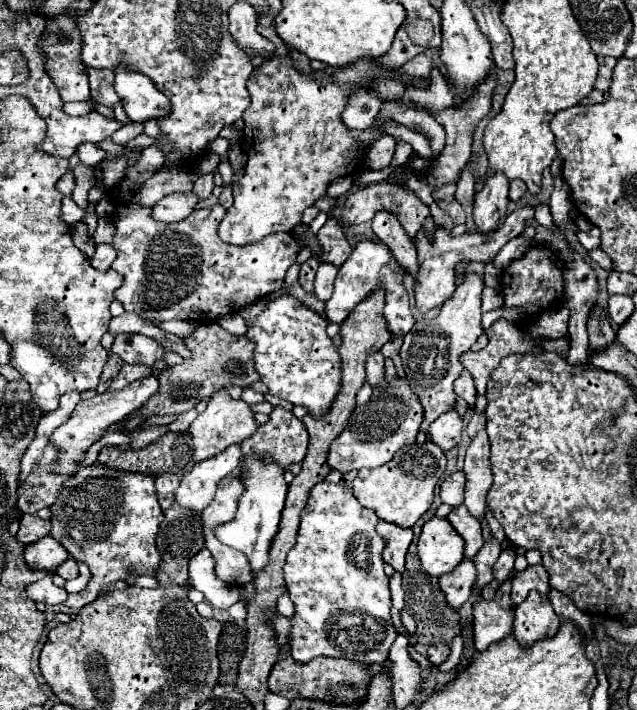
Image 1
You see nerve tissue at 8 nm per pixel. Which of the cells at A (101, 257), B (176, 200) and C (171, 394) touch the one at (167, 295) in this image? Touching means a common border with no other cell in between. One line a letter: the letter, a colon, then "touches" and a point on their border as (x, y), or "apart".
A: touches (116, 254)
B: touches (168, 223)
C: touches (208, 322)

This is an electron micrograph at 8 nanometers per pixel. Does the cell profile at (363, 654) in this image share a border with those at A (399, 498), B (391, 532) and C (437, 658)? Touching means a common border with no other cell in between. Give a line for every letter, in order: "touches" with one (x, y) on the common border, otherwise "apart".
A: touches (362, 505)
B: touches (383, 541)
C: apart

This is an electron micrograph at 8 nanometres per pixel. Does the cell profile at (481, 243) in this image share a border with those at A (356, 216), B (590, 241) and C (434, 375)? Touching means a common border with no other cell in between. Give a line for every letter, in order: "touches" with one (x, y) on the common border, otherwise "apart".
A: touches (425, 231)
B: apart
C: touches (451, 295)

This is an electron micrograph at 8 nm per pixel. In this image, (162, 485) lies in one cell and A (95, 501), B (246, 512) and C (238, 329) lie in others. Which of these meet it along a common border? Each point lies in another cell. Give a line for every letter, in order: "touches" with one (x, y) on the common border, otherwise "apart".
A: touches (157, 494)
B: apart
C: apart

